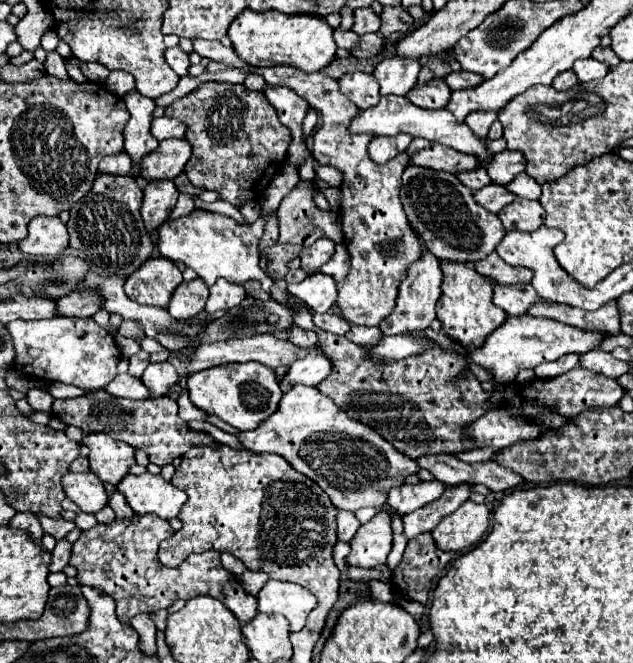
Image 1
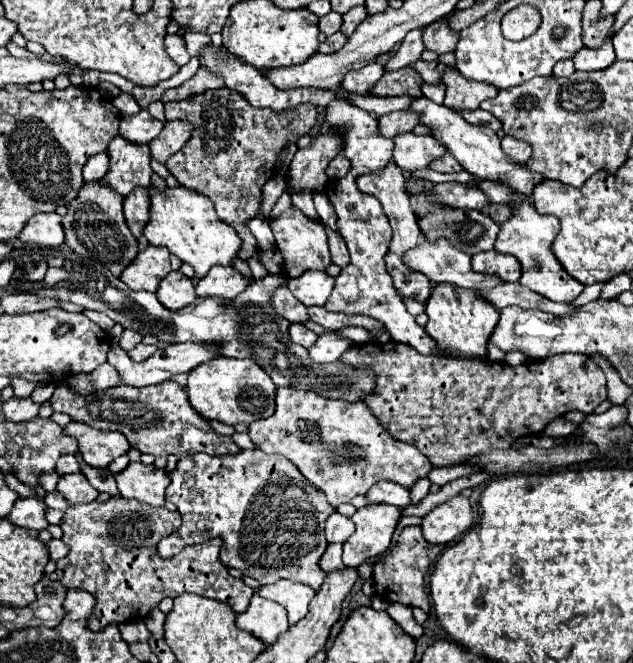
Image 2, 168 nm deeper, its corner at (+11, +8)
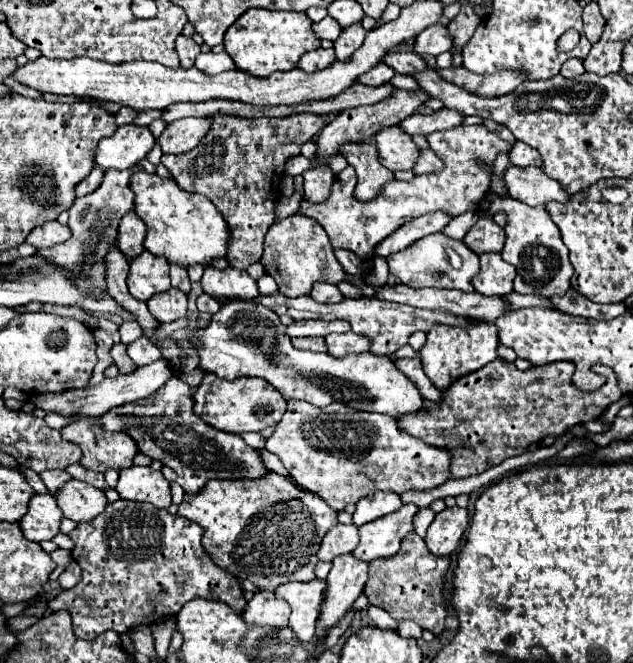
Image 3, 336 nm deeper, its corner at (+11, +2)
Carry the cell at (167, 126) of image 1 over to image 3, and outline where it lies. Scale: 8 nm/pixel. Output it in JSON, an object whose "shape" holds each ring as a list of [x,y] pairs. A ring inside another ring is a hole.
{"shape":[[[134,124],[120,126],[114,136],[104,138],[94,154],[94,164],[100,170],[128,170],[136,166],[156,144],[152,132],[148,128],[140,128]]]}

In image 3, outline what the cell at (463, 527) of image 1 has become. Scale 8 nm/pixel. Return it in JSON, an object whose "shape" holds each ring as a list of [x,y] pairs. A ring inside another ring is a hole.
{"shape":[[[446,508],[436,514],[434,522],[428,528],[426,544],[434,556],[452,556],[462,540],[464,530],[468,528],[468,512],[464,508]]]}

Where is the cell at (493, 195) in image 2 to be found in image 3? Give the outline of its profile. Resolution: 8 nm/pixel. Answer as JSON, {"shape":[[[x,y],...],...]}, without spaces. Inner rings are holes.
{"shape":[[[490,192],[486,200],[494,202],[484,202],[482,206],[482,216],[492,217],[498,210],[504,210],[508,214],[508,224],[506,224],[506,244],[502,250],[502,258],[516,268],[516,278],[514,278],[514,292],[518,294],[534,294],[534,296],[556,296],[564,294],[570,286],[572,278],[572,264],[568,260],[568,248],[562,242],[558,226],[552,222],[546,206],[528,206],[524,202],[518,202],[514,198],[500,198],[498,194]]]}

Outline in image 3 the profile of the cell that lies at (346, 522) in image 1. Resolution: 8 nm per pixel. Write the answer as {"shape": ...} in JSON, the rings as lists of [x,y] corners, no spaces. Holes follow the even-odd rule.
{"shape":[[[336,524],[332,526],[326,536],[320,542],[320,548],[316,552],[318,560],[324,562],[332,562],[336,556],[340,554],[348,554],[358,546],[358,528],[354,524],[344,526],[344,524]]]}

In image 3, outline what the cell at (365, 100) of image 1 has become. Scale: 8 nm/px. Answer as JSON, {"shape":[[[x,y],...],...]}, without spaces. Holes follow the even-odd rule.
{"shape":[[[378,62],[372,70],[368,70],[368,74],[362,74],[362,76],[358,78],[358,82],[366,84],[366,86],[382,86],[382,84],[386,84],[394,74],[396,74],[396,72],[394,72],[388,64]]]}

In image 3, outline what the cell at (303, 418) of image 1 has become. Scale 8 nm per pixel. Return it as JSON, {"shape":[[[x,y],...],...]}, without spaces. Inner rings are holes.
{"shape":[[[288,400],[288,410],[278,422],[274,434],[266,442],[266,450],[276,454],[292,478],[320,496],[336,512],[344,510],[346,504],[356,504],[360,498],[374,492],[396,492],[406,490],[430,490],[444,484],[450,478],[450,454],[444,448],[426,444],[408,432],[400,430],[398,420],[384,414],[356,412],[350,406],[312,406],[304,400]]]}

